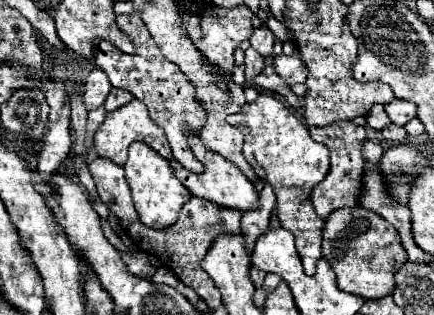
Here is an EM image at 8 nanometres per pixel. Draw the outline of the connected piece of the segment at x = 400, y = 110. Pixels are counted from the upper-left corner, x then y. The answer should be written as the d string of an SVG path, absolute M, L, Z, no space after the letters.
M394 99L392 103L386 105L386 113L392 119L392 123L396 125L406 125L410 119L416 117L418 107L410 101L402 101L402 99Z

